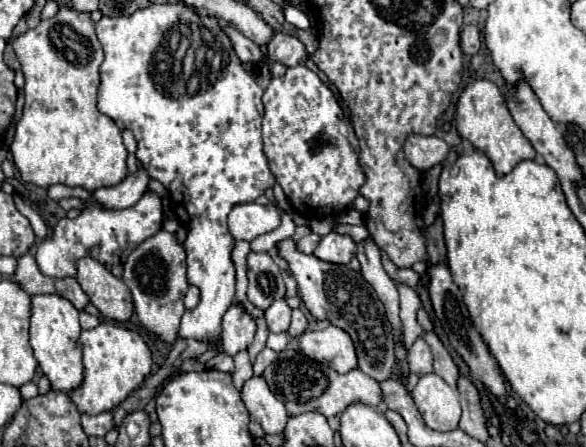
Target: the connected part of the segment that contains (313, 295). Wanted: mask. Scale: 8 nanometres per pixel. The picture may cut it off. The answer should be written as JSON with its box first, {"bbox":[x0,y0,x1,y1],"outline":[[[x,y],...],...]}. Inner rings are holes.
{"bbox":[278,240,394,382],"outline":[[[284,240],[278,244],[278,252],[286,262],[290,264],[290,270],[298,282],[300,298],[306,304],[308,312],[316,320],[328,320],[330,324],[342,328],[348,332],[356,346],[358,354],[358,368],[372,376],[376,382],[384,382],[392,378],[394,372],[394,336],[392,326],[388,324],[384,306],[380,304],[380,298],[376,296],[374,288],[360,278],[358,272],[350,270],[348,266],[330,264],[324,260],[318,260],[316,256],[306,256],[296,250],[294,240]]]}

